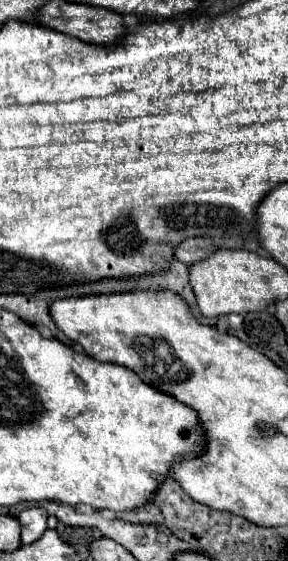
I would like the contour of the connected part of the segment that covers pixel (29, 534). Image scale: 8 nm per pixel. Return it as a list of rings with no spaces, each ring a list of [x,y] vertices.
[[[31,507],[17,515],[21,523],[21,541],[23,545],[35,543],[47,531],[47,511],[43,507]]]

